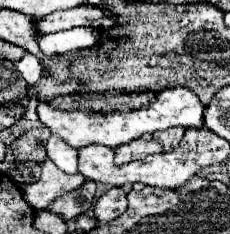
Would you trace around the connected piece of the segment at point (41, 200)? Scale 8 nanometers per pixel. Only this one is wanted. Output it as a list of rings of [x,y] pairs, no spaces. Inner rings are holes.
[[[50,159],[42,167],[42,177],[34,185],[22,185],[22,195],[36,211],[46,209],[56,197],[70,193],[84,183],[84,175],[66,175]]]

